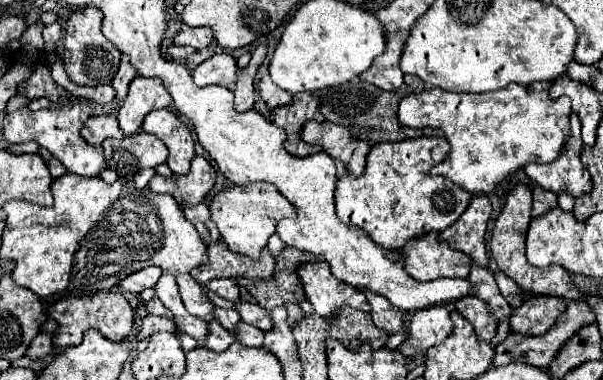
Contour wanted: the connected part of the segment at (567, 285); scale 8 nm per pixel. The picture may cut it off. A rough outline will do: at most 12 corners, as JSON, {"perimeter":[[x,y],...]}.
{"perimeter":[[517,185],[489,243],[497,267],[523,291],[581,299],[569,273],[525,257],[531,191]]}

